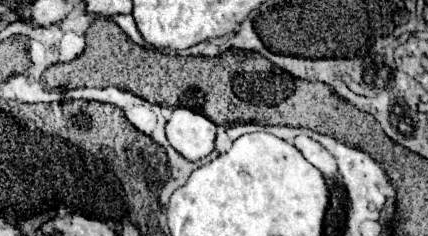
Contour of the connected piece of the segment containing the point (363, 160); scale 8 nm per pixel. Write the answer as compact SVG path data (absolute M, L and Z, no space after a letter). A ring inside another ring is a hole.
M260 126L260 130L264 132L270 132L286 142L290 142L296 134L308 134L310 138L318 140L338 162L338 170L340 170L340 176L342 176L342 184L344 184L348 199L349 199L349 209L347 216L356 216L358 220L378 220L378 214L380 214L380 208L384 206L386 202L386 196L380 192L380 186L390 186L390 180L386 178L386 172L384 168L366 152L360 152L358 148L350 148L338 140L334 140L332 136L326 136L326 134L318 134L318 132L312 132L312 130L306 130L306 128L290 128L290 126ZM374 176L380 176L378 182L386 182L386 184L378 184Z

